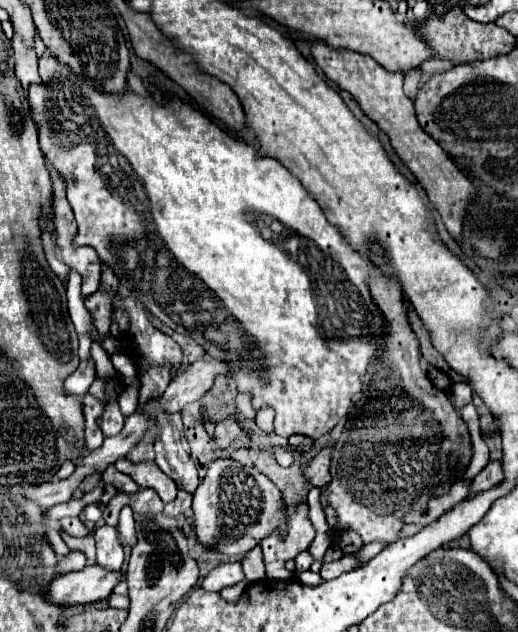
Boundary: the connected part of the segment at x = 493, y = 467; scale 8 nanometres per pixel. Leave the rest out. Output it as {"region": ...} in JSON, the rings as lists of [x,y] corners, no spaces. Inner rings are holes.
{"region":[[[492,461],[488,463],[470,483],[470,495],[478,495],[478,491],[488,491],[490,487],[496,487],[502,481],[502,463]]]}

